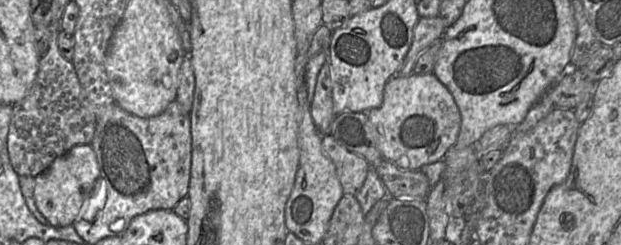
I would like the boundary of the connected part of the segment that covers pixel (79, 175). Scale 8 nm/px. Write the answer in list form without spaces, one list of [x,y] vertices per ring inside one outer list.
[[[90,144],[75,145],[35,177],[34,201],[47,223],[54,227],[72,225],[99,177],[99,166]]]

